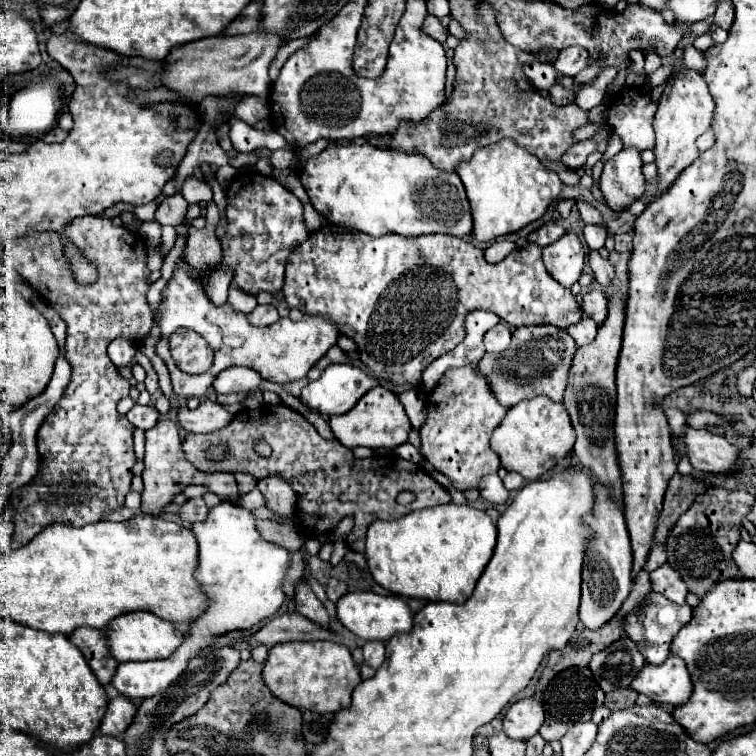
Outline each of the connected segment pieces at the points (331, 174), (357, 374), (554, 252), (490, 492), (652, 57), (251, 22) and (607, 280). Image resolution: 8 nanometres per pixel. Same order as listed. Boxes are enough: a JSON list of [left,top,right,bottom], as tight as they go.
[[299,144,473,236],[301,364,377,416],[543,232,585,288],[479,476,509,504],[644,52,662,74],[221,2,259,36],[589,252,615,286]]

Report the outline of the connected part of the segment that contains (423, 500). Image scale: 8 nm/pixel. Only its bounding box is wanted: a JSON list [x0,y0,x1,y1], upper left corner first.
[181,404,451,552]

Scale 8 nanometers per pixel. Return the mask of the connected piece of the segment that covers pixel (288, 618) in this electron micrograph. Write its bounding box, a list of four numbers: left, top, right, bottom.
[253,612,331,648]

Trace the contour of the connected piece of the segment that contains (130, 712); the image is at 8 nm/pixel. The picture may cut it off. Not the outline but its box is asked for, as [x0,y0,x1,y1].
[99,696,137,736]

